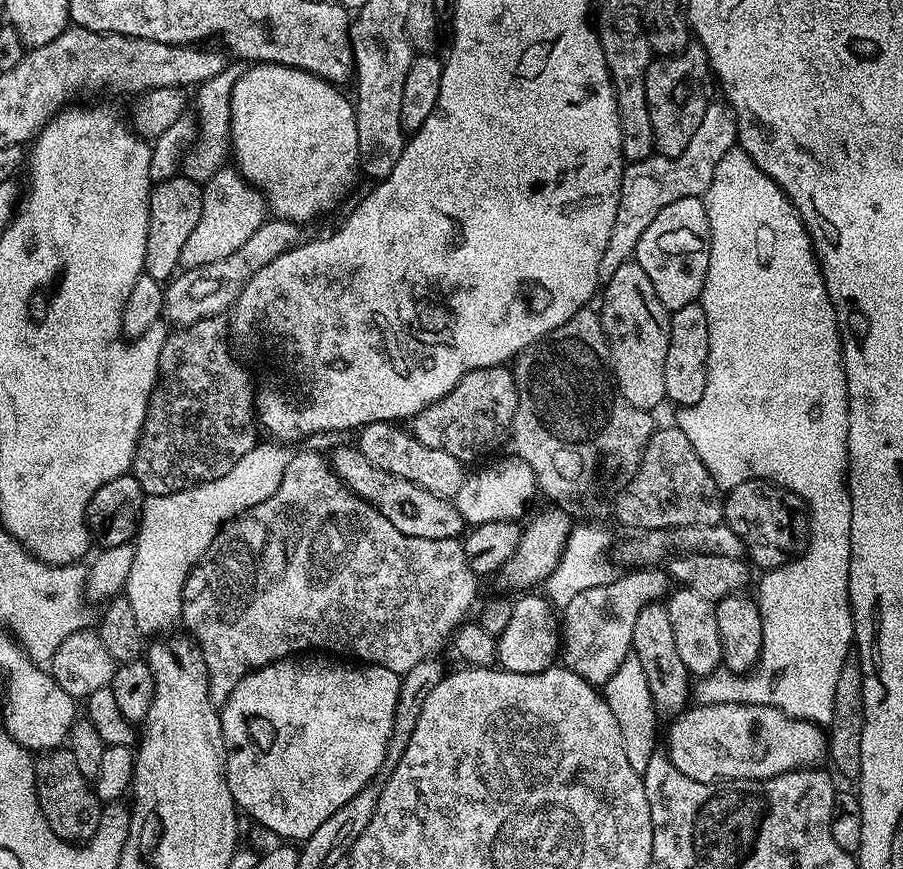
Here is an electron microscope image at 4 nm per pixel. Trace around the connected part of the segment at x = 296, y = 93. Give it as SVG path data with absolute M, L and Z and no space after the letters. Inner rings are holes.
M263 62L245 68L248 69L231 85L228 97L230 152L236 155L234 164L240 175L264 193L273 217L301 222L334 207L360 156L353 101L349 97L347 100L337 85L300 68Z

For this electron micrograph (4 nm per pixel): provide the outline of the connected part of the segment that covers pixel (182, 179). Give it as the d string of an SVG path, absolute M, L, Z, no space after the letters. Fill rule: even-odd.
M183 174L153 183L152 193L148 199L148 233L144 266L147 275L153 276L155 280L168 282L177 275L181 267L182 246L186 246L186 238L190 238L194 226L198 226L198 217L202 214L203 193L204 189L197 181Z

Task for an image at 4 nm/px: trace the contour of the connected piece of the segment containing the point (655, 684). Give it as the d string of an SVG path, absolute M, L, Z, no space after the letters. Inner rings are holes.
M650 603L638 614L634 621L632 635L632 652L634 658L642 666L649 683L653 706L657 713L669 712L669 717L675 718L685 711L690 696L690 673L686 662L678 655L678 645L674 642L674 629L670 627L670 614L663 603Z

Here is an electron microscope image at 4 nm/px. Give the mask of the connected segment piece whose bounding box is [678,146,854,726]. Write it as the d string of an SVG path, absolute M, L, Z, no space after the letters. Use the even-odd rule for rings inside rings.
M737 146L731 148L730 151L722 158L722 162L718 162L718 170L714 170L714 182L710 182L707 192L702 197L704 201L704 208L708 211L708 221L710 222L710 234L712 235L712 245L710 246L710 266L706 274L706 282L704 283L704 290L702 293L702 303L706 310L706 322L710 326L710 354L708 355L708 377L706 378L706 394L702 394L702 398L698 398L696 404L691 404L688 408L680 408L680 420L678 420L678 427L682 431L687 432L690 438L690 446L696 448L696 452L756 452L756 480L767 480L769 482L778 482L780 487L793 492L794 495L800 497L804 501L805 508L808 509L808 543L803 552L800 553L796 559L788 563L788 608L772 608L772 571L768 570L760 576L760 596L758 595L758 603L760 605L760 613L762 614L762 650L760 651L760 663L758 667L751 674L737 674L727 670L717 670L710 676L705 676L699 681L700 684L695 685L694 692L696 692L706 704L725 704L726 702L734 702L735 704L768 704L772 708L782 710L787 716L793 716L795 720L811 720L813 724L821 726L828 726L832 722L832 707L834 706L834 690L838 681L838 674L841 673L843 660L846 654L854 644L854 633L852 630L852 607L848 605L848 575L850 574L850 562L852 561L852 551L850 550L850 518L852 517L852 503L850 502L850 494L848 493L848 383L846 382L846 370L844 369L844 346L840 343L840 329L836 319L836 311L832 305L830 294L824 285L824 276L820 273L820 261L816 258L816 250L812 247L812 239L808 236L808 231L804 229L804 221L800 219L799 214L796 213L796 208L788 201L788 196L780 187L769 178L764 171L756 165L752 160L750 154L745 152L743 148Z

